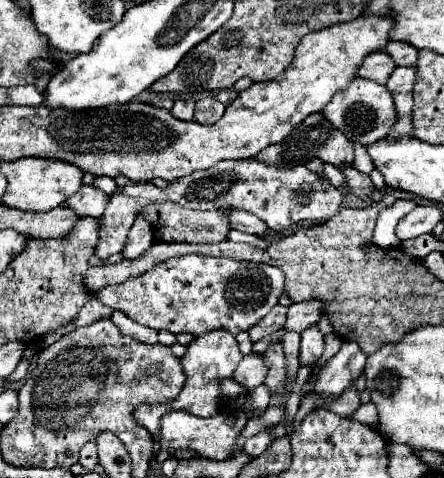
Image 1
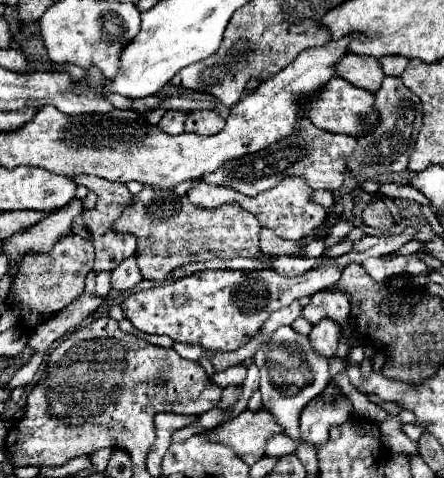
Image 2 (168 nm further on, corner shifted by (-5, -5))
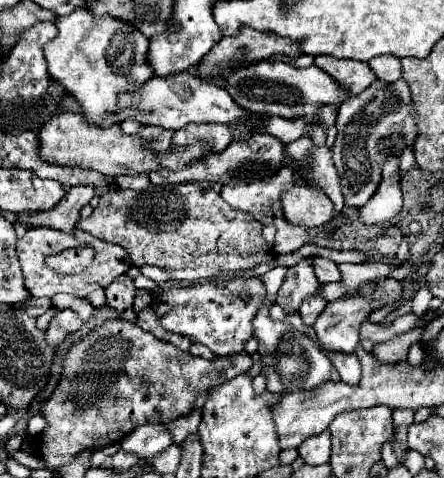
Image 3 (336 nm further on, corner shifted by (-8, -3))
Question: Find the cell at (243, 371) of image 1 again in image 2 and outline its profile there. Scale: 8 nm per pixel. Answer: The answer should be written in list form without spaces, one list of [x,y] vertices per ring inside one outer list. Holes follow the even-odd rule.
[[[229,386],[223,390],[221,399],[216,407],[228,408],[238,401],[242,393],[242,386]]]

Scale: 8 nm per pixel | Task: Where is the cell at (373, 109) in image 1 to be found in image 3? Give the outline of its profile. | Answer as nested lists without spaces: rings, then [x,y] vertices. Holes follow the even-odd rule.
[[[260,61],[246,69],[238,69],[224,81],[224,87],[240,107],[252,113],[268,113],[284,119],[304,117],[306,121],[320,121],[318,111],[322,107],[332,105],[338,109],[344,101],[352,97],[346,85],[340,85],[336,79],[328,77],[328,73],[322,71],[320,67],[310,65],[306,69],[298,69],[282,61],[276,63]]]

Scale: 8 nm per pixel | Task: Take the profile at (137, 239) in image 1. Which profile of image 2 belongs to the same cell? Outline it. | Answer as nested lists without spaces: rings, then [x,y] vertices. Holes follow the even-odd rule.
[[[129,257],[121,263],[121,267],[117,267],[111,273],[111,289],[125,293],[141,281],[141,273],[139,273],[139,267],[137,267],[135,261],[137,261],[135,257]]]

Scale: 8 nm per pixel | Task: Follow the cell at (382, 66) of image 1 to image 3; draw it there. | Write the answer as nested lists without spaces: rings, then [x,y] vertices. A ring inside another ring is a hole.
[[[318,55],[316,65],[320,69],[324,69],[328,75],[332,75],[338,83],[350,87],[352,95],[362,93],[376,79],[376,75],[372,75],[372,69],[368,63],[354,61],[354,59],[338,59],[338,57],[330,57],[330,55]]]

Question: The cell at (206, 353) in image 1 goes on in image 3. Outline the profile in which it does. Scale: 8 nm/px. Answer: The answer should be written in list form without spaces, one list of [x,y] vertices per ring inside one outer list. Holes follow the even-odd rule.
[[[148,423],[140,429],[134,429],[120,441],[122,451],[134,453],[142,461],[160,455],[170,445],[174,445],[174,441],[168,431],[168,423]]]

